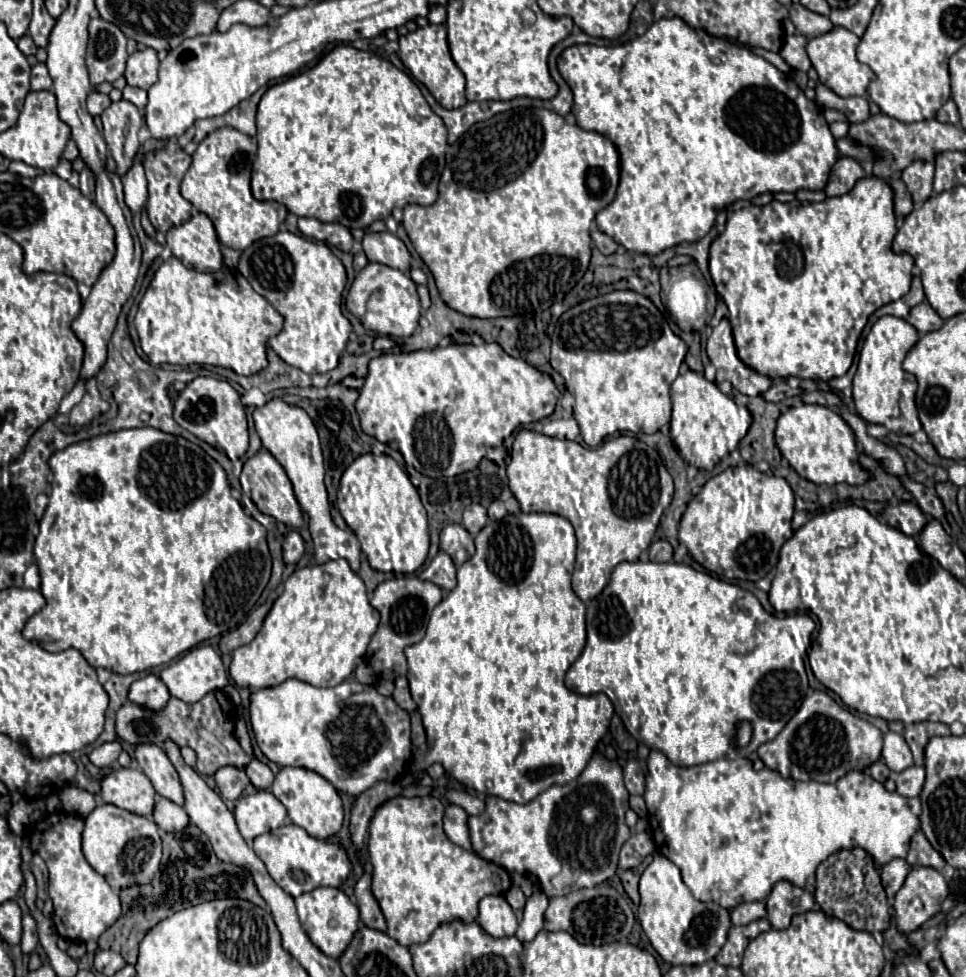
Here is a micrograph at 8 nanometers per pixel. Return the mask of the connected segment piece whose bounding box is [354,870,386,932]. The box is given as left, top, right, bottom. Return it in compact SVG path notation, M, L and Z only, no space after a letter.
M366 870L364 876L358 880L358 884L354 888L354 894L358 898L358 908L360 908L362 924L368 926L368 928L386 932L386 920L382 916L382 910L380 910L376 898L374 898L370 886L372 886L372 874L370 874L370 870Z

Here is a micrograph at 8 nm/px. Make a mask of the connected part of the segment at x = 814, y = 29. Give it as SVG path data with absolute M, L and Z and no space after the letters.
M790 4L788 6L788 16L794 22L796 30L808 38L816 38L816 34L826 34L832 30L832 22L826 16L820 16L816 12L806 10L802 4Z

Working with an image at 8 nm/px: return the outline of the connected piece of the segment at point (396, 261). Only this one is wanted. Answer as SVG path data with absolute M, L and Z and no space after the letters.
M378 232L378 234L366 234L362 240L364 254L370 262L380 262L390 268L408 272L410 266L410 252L406 244L390 234L390 232Z

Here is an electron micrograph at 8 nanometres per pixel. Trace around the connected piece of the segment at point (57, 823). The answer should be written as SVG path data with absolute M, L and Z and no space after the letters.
M48 814L32 826L30 846L40 854L48 866L50 880L48 892L54 900L52 922L58 934L72 942L98 942L100 934L120 918L120 896L118 892L100 876L82 854L82 830L84 820L72 814Z

